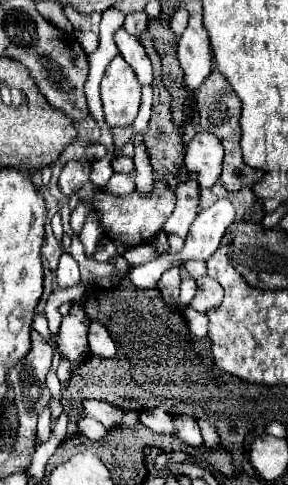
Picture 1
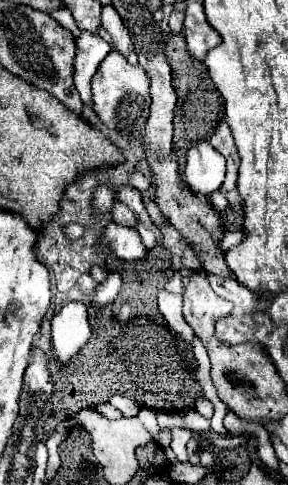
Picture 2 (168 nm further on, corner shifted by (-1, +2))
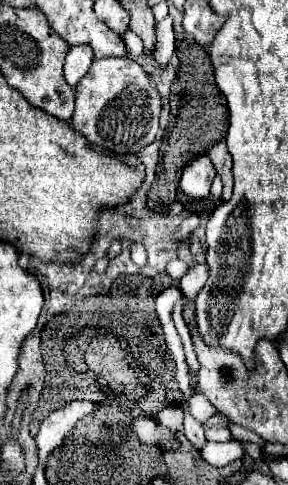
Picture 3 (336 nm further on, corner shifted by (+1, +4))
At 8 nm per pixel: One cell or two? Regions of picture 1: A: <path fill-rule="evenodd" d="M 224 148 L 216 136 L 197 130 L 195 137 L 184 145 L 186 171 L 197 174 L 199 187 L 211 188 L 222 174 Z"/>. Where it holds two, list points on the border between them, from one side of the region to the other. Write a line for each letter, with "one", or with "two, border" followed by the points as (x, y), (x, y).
A: one

